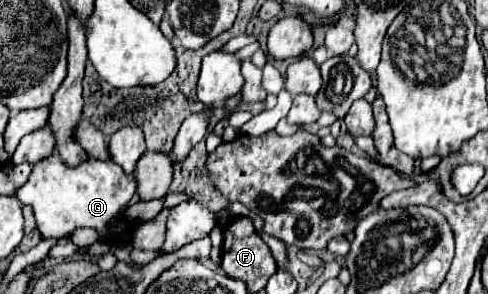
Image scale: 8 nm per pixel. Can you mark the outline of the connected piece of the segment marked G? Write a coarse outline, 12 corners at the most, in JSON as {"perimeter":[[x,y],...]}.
{"perimeter":[[54,154],[16,190],[44,238],[78,226],[130,238],[134,174]]}

